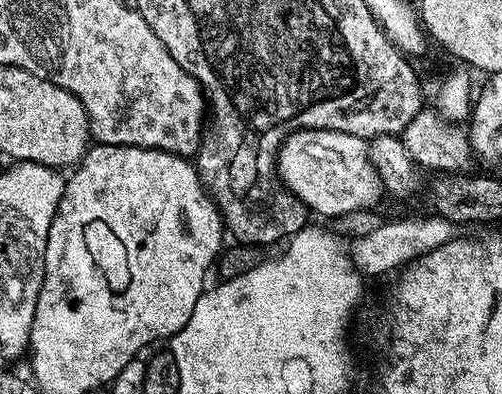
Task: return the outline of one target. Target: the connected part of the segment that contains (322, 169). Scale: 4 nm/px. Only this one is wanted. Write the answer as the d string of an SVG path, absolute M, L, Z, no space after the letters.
M300 129L291 133L280 145L280 154L276 157L276 172L284 186L301 201L308 210L320 217L344 217L347 213L356 213L359 209L368 209L380 201L385 192L380 175L371 162L369 142L362 137L343 133L340 129Z

